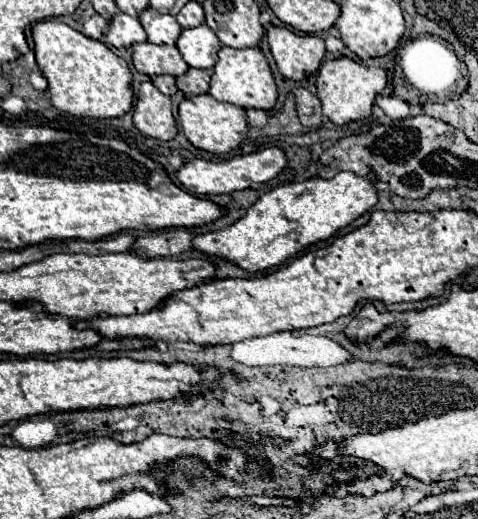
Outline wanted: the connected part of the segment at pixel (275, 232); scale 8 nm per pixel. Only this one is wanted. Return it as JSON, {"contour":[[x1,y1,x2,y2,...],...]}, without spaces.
{"contour":[[342,171,332,179,314,177,280,185,270,193,264,193,248,209,248,213,230,227,192,239,192,249,210,257,226,259,248,273,278,267,298,251,330,239,338,229,350,225,354,219,370,211,378,201,376,183,378,179,374,173,360,177,352,171]]}

